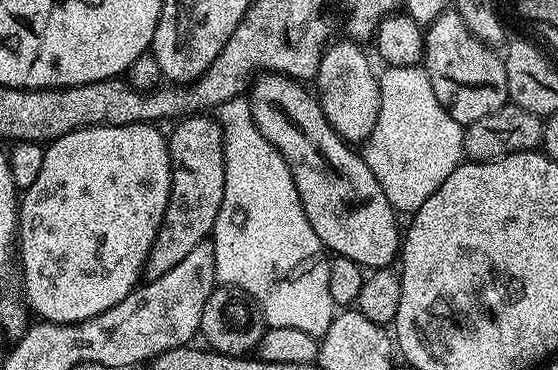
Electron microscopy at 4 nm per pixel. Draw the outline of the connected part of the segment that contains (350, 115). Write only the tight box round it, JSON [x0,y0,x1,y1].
[315,38,380,145]

